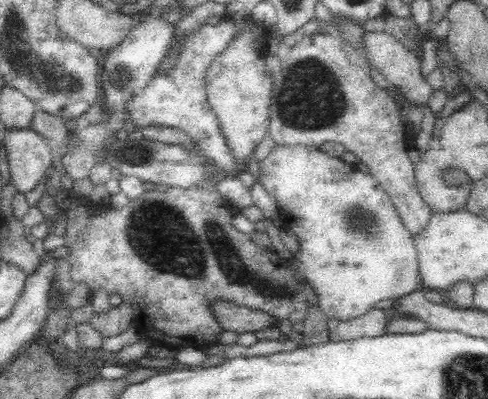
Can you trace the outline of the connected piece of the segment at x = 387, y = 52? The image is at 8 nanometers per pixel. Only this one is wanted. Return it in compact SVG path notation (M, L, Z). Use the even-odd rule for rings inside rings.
M385 32L368 33L367 42L369 52L366 58L369 64L376 65L382 71L388 82L391 82L392 86L400 91L410 106L414 106L416 110L426 110L428 100L435 90L426 79L427 76L424 76L416 54L410 52L406 46L398 43L398 39Z

